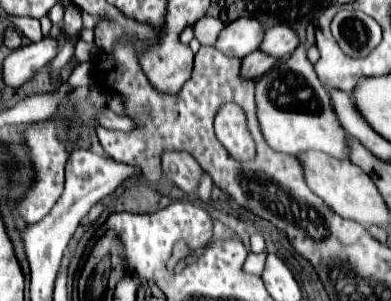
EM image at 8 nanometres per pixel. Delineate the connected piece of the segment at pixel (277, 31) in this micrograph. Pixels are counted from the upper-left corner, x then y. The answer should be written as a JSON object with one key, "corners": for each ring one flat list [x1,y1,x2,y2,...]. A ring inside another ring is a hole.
{"corners":[[276,24,266,30,260,50,268,52,276,58,286,58,296,50,298,44,300,44,300,40,298,40,298,34,294,28,284,26,284,24]]}

